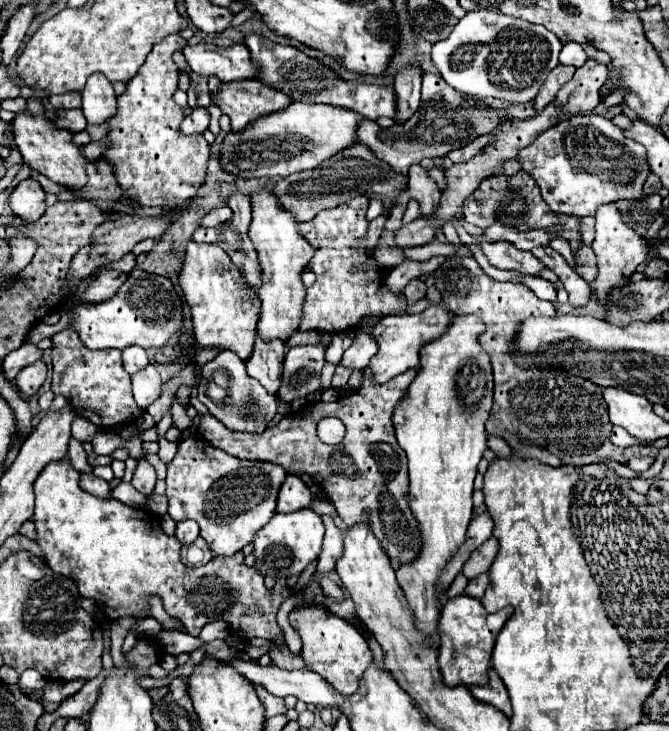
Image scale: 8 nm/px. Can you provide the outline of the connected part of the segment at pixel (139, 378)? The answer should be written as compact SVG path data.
M148 365L144 371L138 371L136 375L132 375L132 393L140 409L146 409L150 403L160 399L162 379L154 365Z

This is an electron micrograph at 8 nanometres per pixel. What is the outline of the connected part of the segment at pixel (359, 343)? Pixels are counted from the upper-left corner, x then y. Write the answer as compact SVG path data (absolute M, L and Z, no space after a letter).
M358 333L352 345L346 349L340 365L348 369L364 369L370 363L372 355L376 355L376 351L378 351L376 341L366 333Z

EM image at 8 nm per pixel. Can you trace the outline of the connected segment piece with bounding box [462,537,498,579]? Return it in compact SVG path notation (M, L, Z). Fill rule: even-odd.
M490 537L488 541L484 541L476 551L472 551L470 559L464 563L464 569L462 573L468 577L468 579L474 579L478 577L480 573L486 573L494 561L498 553L498 539L496 537Z

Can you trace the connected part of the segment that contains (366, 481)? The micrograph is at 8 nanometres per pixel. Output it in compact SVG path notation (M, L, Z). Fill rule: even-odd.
M366 367L364 369L364 383L360 385L360 389L348 391L346 395L342 395L340 399L330 401L330 403L318 401L318 403L314 403L314 411L306 409L306 411L292 413L290 417L284 417L278 425L266 429L262 435L242 433L242 443L236 441L238 437L234 437L232 445L228 445L228 447L232 447L232 449L238 447L238 457L240 459L272 461L272 463L282 465L288 473L308 473L330 495L338 515L344 519L346 525L352 525L352 523L360 521L362 513L370 511L370 525L372 525L372 531L376 533L376 537L380 539L382 549L388 553L390 559L398 559L400 563L408 563L420 551L420 531L418 531L416 519L412 517L412 511L408 507L406 455L404 455L404 449L396 441L392 415L394 415L396 405L406 397L406 391L408 391L408 387L410 387L410 383L414 381L416 375L418 375L418 369L412 369L412 371L396 375L396 379L390 379L384 385L378 385L372 379L372 371L368 371L368 367ZM324 417L338 417L346 425L346 437L344 437L342 443L326 445L326 443L320 441L320 437L316 435L316 425Z

